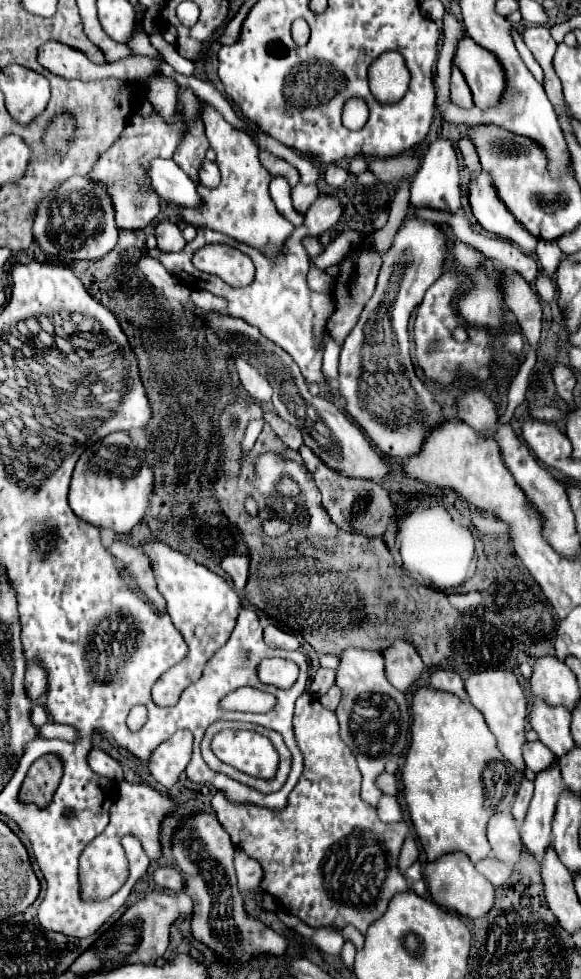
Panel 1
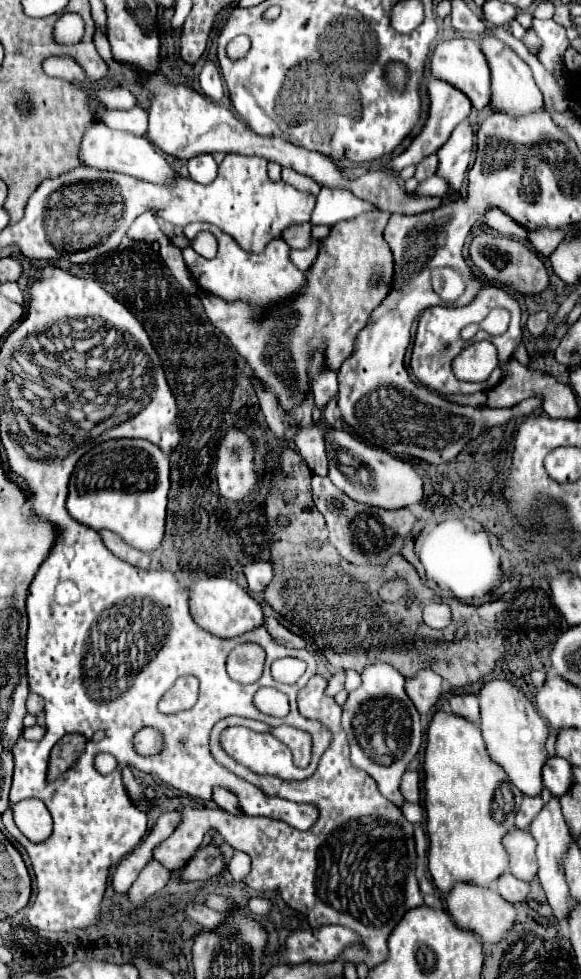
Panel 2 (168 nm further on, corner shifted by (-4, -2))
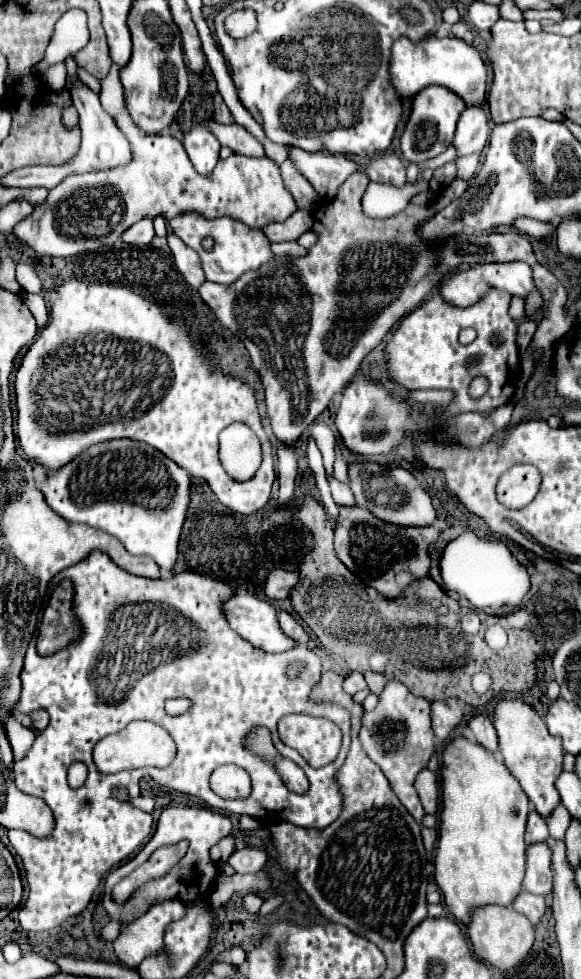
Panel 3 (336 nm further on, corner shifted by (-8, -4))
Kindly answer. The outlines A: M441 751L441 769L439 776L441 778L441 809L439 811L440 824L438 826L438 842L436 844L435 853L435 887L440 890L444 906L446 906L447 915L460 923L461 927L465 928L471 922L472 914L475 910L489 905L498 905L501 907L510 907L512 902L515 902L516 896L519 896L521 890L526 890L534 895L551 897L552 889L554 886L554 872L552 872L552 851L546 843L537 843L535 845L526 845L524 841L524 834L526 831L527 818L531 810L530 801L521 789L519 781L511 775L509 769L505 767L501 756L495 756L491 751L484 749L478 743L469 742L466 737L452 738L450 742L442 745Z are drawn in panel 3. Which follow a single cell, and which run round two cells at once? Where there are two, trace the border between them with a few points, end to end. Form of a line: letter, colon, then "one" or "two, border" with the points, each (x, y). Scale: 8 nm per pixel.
A: two, border (528, 846), (525, 849), (525, 870), (521, 884), (522, 889)

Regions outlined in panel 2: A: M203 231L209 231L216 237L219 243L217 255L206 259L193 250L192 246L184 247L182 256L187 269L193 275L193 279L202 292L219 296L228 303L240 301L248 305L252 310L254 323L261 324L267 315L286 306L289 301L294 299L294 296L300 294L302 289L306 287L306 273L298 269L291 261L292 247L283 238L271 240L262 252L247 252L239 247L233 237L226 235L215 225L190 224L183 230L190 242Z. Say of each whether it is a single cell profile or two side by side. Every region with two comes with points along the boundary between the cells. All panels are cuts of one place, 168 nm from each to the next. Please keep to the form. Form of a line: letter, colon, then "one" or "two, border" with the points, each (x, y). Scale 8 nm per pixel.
A: one

